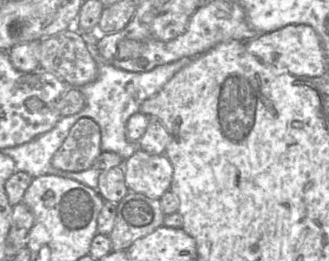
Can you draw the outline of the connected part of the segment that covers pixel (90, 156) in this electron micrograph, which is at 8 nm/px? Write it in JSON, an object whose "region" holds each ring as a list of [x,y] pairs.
{"region":[[[80,118],[52,158],[52,166],[68,172],[90,169],[102,153],[99,125],[92,119]]]}

